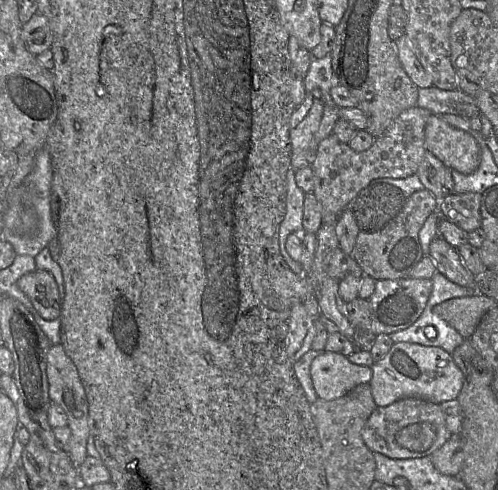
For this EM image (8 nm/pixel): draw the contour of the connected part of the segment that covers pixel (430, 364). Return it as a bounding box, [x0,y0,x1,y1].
[369,343,464,407]

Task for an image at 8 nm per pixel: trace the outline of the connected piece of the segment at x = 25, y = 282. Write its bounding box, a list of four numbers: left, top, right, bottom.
[18,269,62,319]

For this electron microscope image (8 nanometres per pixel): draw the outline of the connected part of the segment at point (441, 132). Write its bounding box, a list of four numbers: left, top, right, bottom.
[425,114,481,174]

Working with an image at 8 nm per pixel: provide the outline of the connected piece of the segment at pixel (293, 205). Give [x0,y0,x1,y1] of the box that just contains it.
[279,168,305,256]

